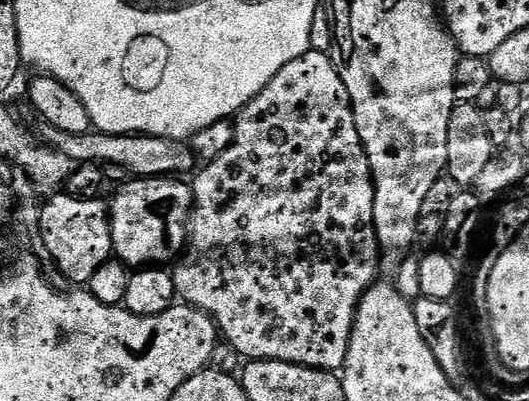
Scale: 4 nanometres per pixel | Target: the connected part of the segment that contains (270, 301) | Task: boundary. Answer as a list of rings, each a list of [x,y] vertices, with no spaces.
[[[310,50],[289,61],[289,65],[282,67],[273,81],[269,81],[269,85],[265,85],[265,89],[261,89],[261,93],[253,97],[253,101],[239,110],[238,115],[234,116],[233,124],[235,132],[232,143],[216,159],[206,160],[194,176],[195,205],[191,209],[189,220],[189,242],[173,267],[175,294],[186,306],[196,307],[198,311],[210,315],[225,343],[237,354],[244,355],[244,360],[276,359],[282,363],[295,363],[298,367],[342,372],[343,362],[349,353],[355,310],[359,307],[361,297],[376,282],[378,275],[375,274],[380,274],[381,252],[373,221],[375,178],[371,176],[364,132],[351,108],[349,89],[345,89],[345,81],[341,81],[336,60],[330,54]]]

